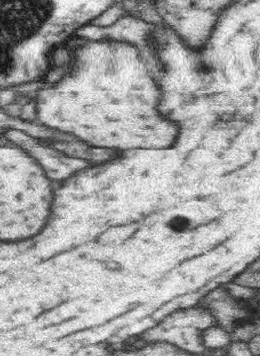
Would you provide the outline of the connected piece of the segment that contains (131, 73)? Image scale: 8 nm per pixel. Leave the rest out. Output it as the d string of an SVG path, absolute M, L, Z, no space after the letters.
M114 40L87 41L73 55L72 72L63 76L52 87L39 89L35 98L37 119L53 129L73 133L79 139L95 147L111 149L167 149L175 143L179 125L175 121L163 119L157 111L161 101L161 89L155 79L149 75L147 65L150 59L140 49L129 42Z

